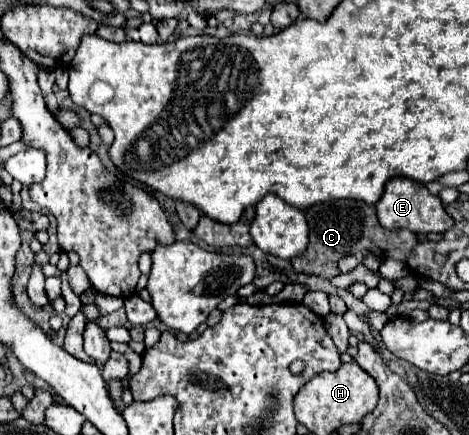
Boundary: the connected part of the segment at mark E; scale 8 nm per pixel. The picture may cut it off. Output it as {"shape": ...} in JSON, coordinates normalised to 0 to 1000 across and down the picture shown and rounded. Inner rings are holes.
{"shape":[[[838,407],[825,416],[817,453],[800,471],[808,513],[825,526],[872,526],[881,536],[949,536],[966,522],[966,503],[953,494],[940,457],[919,448],[906,425],[864,407]]]}

